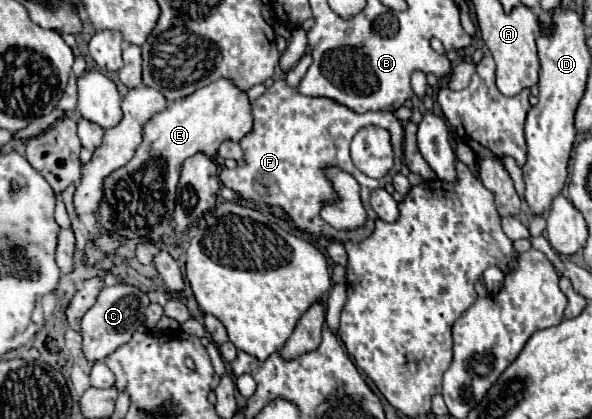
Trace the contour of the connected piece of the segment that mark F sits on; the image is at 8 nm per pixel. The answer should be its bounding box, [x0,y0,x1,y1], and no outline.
[220,80,404,242]

